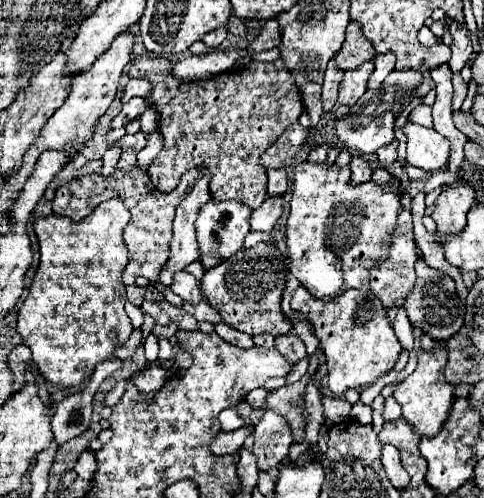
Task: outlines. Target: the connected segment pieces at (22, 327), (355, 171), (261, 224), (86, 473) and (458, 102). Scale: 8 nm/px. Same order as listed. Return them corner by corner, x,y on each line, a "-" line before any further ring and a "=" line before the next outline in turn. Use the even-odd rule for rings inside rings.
120,199
100,203
92,215
82,223
72,223
66,217
50,215
36,219
34,231
40,241
40,265
30,285
30,293
18,311
18,333
32,351
32,361
38,365
44,379
56,387
78,387
92,377
96,363
114,357
116,347
122,347
132,333
130,317
124,311
126,287
122,283
122,271
128,263
122,229
130,215
=
352,157
352,161
350,161
350,183
352,185
362,185
364,181
370,179
370,173
372,173
372,169
370,169
368,161
364,161
362,157
=
266,197
264,203
252,211
250,227
252,231
272,231
280,215
282,215
282,197
=
84,451
80,457
78,457
78,463
74,467
74,471
78,473
78,477
90,481
96,473
96,459
92,455
92,451
=
452,75
452,85
454,85
452,109
454,109
454,111
460,111
460,107
462,107
462,101
464,101
464,97
466,97
466,93
468,93
468,83
464,83
460,75

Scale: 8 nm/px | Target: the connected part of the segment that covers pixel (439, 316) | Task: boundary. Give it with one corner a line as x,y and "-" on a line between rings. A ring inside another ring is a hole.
422,259
416,263
416,287
406,297
406,311
408,319
412,319
412,325
420,329
422,333
430,335
436,341
446,341
448,337
456,335
464,325
464,303
454,291
454,279
446,275
440,277
440,273
432,267
428,267

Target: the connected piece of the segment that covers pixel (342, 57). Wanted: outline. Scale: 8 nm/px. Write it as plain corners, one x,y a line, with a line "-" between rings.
350,23
346,29
346,41
342,43
340,51
334,55
336,65
346,71
346,69
356,69
360,63
374,59
372,45
368,45
368,39
360,35
360,25

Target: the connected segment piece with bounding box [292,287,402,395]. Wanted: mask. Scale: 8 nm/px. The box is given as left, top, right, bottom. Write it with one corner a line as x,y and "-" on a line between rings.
298,287
292,293
292,309
312,323
314,333
320,339
328,367
328,389
334,395
342,395
346,389
366,387
394,369
402,347
388,321
386,309
372,293
360,295
360,291
346,289
332,301
322,303
304,287

